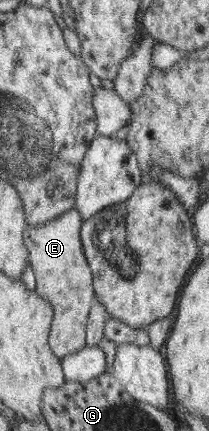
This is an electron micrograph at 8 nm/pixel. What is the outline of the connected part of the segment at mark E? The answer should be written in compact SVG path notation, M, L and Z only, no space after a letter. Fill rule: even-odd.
M75 208L61 214L59 218L44 223L41 227L29 226L24 231L25 243L31 252L29 263L38 280L38 288L45 294L45 299L57 306L57 319L52 333L53 351L62 358L81 351L87 345L88 315L97 305L96 280L85 255L80 229L85 218Z

